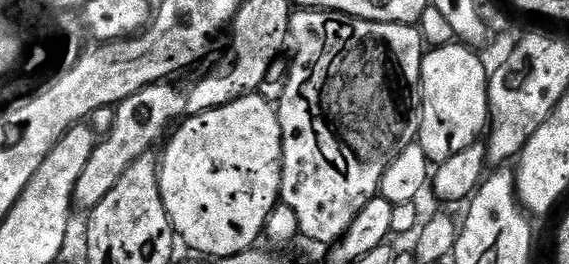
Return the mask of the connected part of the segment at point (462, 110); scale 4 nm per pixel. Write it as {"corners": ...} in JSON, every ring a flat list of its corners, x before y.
{"corners":[[452,43,437,48,430,48,421,59,421,132,419,144,428,160,440,163,451,159,451,155,459,155,459,151,467,151,467,147,478,144,482,140,489,123,489,79,490,70,485,70,476,48]]}

